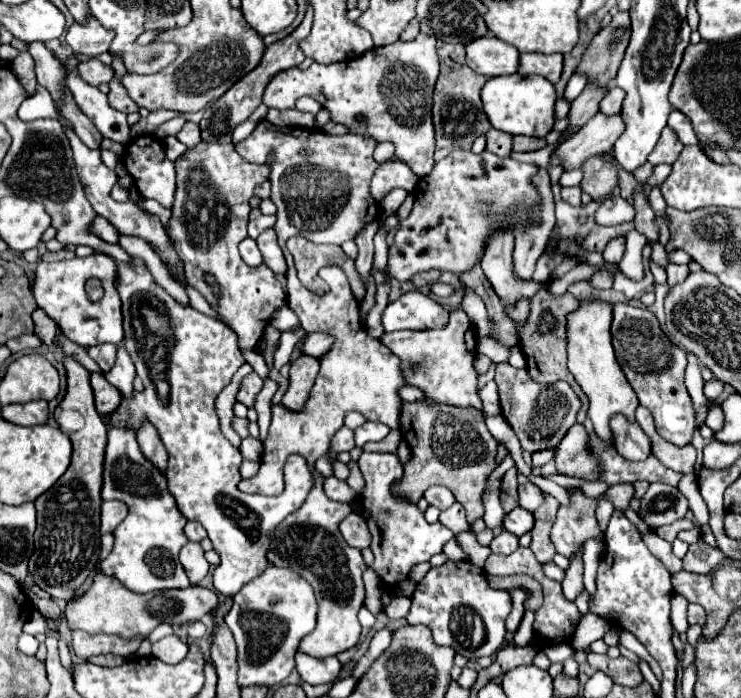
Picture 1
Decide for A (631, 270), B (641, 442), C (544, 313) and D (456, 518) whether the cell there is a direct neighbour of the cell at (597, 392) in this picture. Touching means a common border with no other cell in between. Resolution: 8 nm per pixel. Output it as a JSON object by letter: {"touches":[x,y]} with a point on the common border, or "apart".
{"A":"apart","B":{"touches":[611,427]},"C":{"touches":[567,361]},"D":"apart"}

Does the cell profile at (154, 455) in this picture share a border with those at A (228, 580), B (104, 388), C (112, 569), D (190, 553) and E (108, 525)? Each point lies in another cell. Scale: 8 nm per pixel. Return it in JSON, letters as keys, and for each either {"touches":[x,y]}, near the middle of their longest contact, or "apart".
{"A":{"touches":[160,439]},"B":"apart","C":{"touches":[145,455]},"D":"apart","E":"apart"}

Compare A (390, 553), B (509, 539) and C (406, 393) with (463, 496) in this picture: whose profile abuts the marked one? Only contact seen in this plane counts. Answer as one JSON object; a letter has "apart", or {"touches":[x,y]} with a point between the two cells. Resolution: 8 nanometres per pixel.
{"A":{"touches":[400,490]},"B":"apart","C":{"touches":[414,401]}}

